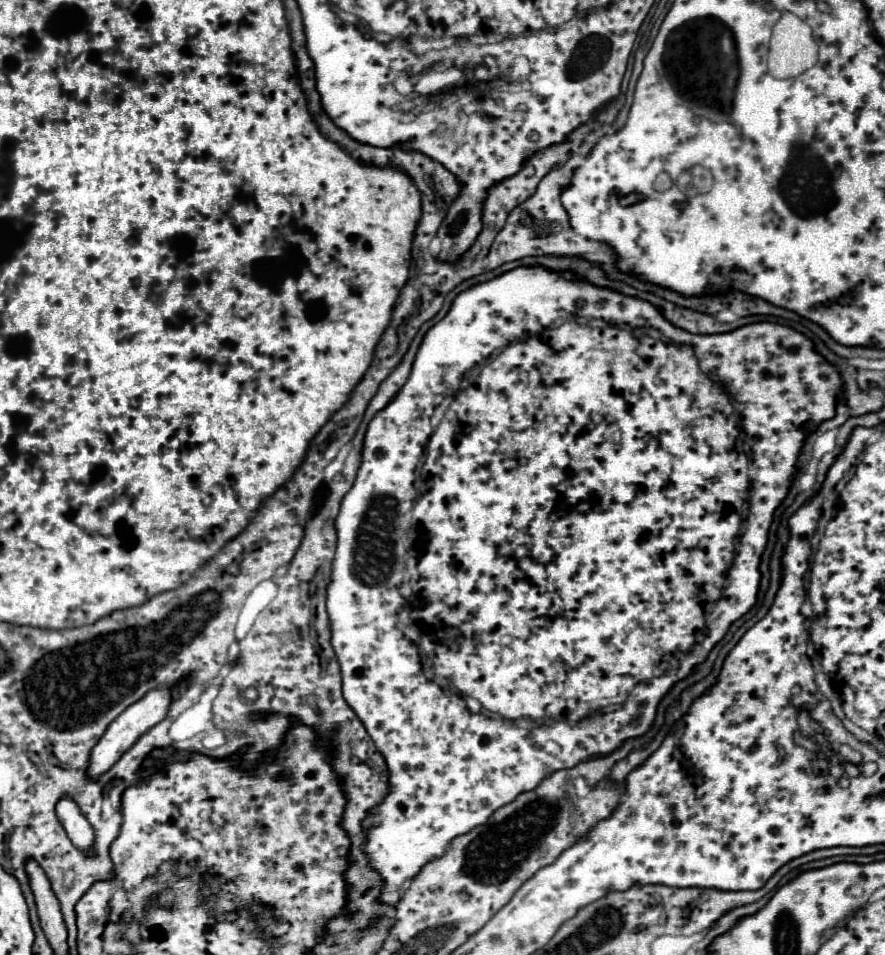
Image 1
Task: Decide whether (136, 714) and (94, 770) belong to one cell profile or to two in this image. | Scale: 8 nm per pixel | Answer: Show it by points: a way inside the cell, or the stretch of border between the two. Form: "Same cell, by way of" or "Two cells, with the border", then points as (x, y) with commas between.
Same cell, by way of (130, 733), (102, 760)

